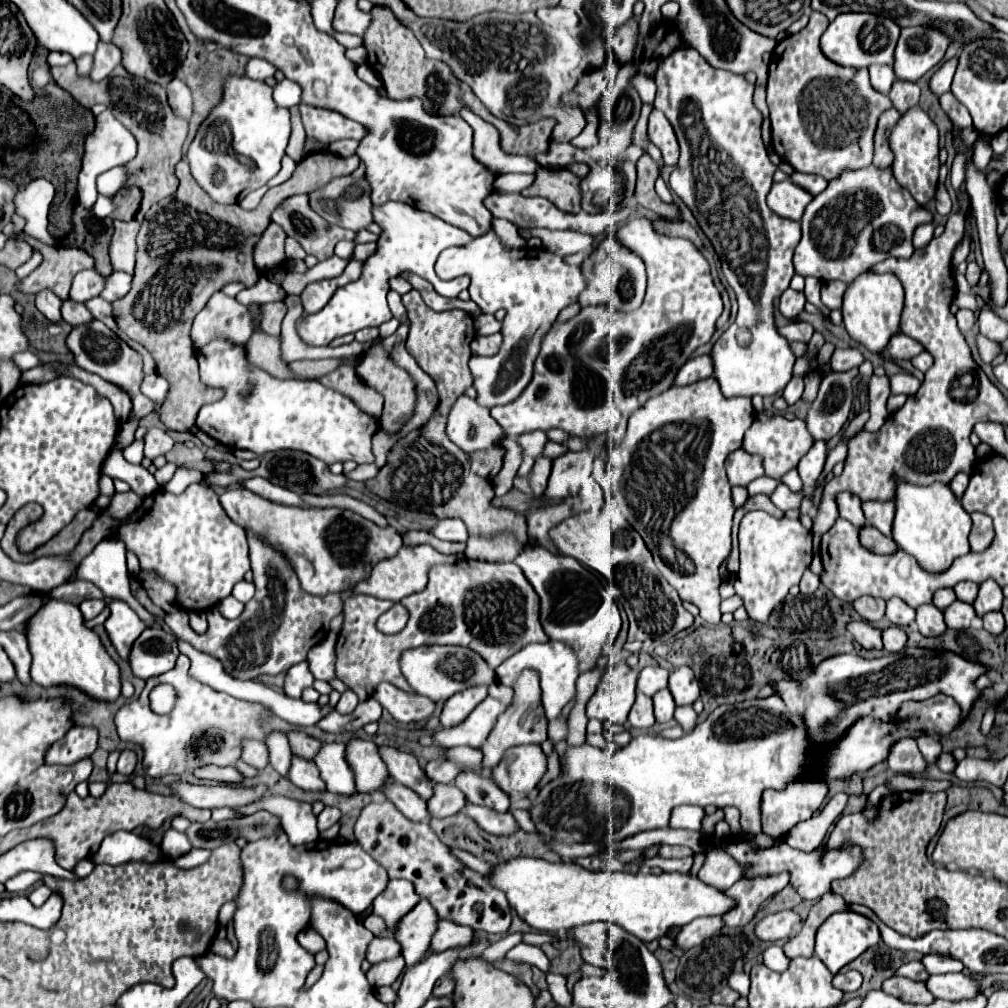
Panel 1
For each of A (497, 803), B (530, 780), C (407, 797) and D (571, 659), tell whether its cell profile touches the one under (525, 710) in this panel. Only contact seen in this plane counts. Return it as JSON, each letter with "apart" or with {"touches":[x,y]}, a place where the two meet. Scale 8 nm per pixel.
{"A":{"touches":[483,775]},"B":{"touches":[508,749]},"C":"apart","D":{"touches":[539,687]}}

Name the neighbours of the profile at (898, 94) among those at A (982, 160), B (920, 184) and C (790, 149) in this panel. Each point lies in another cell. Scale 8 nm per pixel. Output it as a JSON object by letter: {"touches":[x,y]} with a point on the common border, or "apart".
{"A":"apart","B":{"touches":[909,109]},"C":{"touches":[890,100]}}

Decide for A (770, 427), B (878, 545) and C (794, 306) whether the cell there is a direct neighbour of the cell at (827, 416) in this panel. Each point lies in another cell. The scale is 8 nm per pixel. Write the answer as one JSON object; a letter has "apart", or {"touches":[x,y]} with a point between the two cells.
{"A":{"touches":[809,430]},"B":"apart","C":"apart"}

